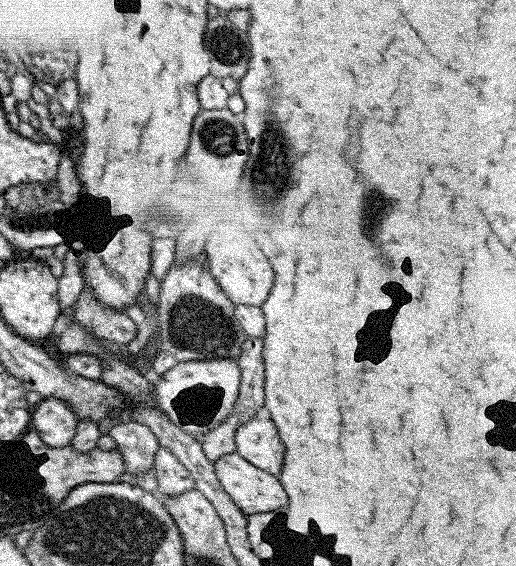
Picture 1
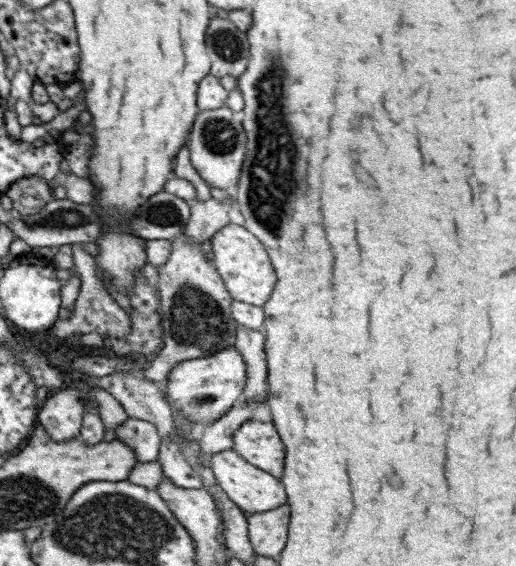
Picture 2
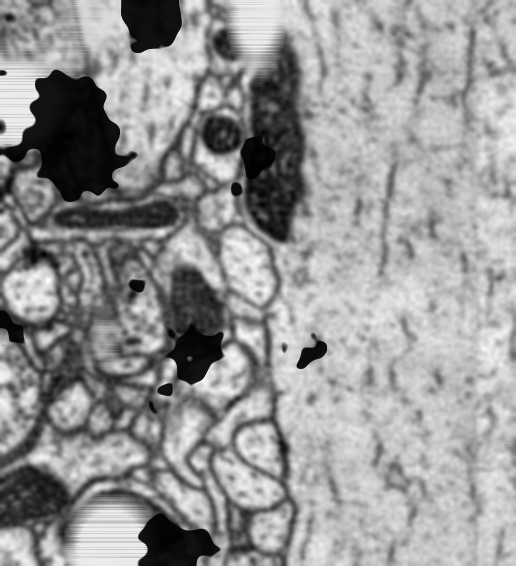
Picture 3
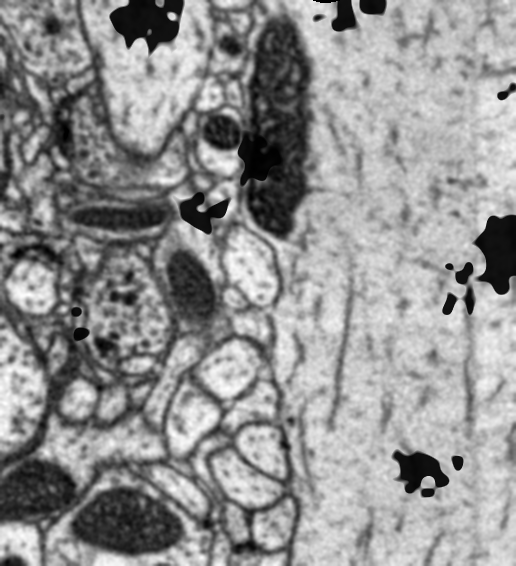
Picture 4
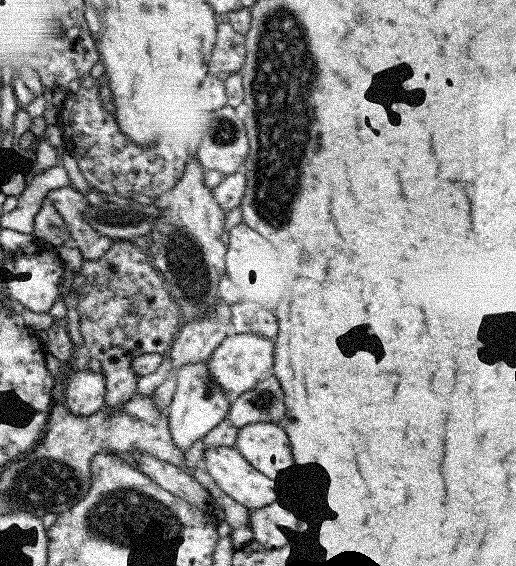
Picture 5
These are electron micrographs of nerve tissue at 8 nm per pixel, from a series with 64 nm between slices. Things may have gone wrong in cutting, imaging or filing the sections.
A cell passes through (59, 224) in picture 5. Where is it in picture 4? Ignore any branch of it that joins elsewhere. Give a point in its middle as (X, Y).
(34, 180)

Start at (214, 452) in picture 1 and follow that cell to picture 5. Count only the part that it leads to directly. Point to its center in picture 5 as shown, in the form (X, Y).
(264, 404)

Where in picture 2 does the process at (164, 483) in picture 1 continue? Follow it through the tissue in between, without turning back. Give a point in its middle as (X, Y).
(174, 469)

